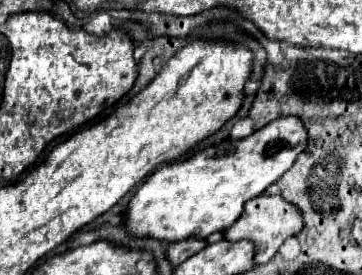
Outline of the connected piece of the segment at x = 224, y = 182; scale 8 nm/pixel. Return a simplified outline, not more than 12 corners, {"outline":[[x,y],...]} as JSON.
{"outline":[[282,116],[160,166],[122,220],[180,242],[230,228],[306,148]]}

